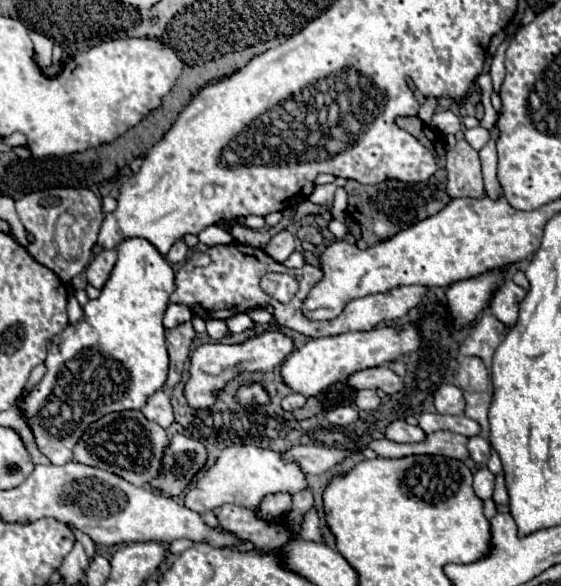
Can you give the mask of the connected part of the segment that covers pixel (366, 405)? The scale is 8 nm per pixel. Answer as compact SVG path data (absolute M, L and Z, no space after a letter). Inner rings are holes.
M363 389L363 391L357 393L355 403L357 403L357 407L363 409L363 411L373 411L373 409L379 407L381 399L379 399L379 395L377 395L375 391L371 391L371 389Z

